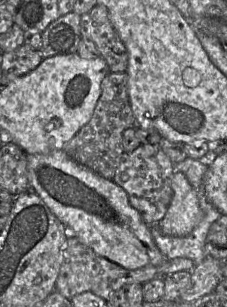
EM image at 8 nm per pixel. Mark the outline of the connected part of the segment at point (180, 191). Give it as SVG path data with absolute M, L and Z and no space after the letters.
M174 171L171 186L173 191L171 202L157 226L164 235L186 236L194 230L203 217L197 190L179 171Z

